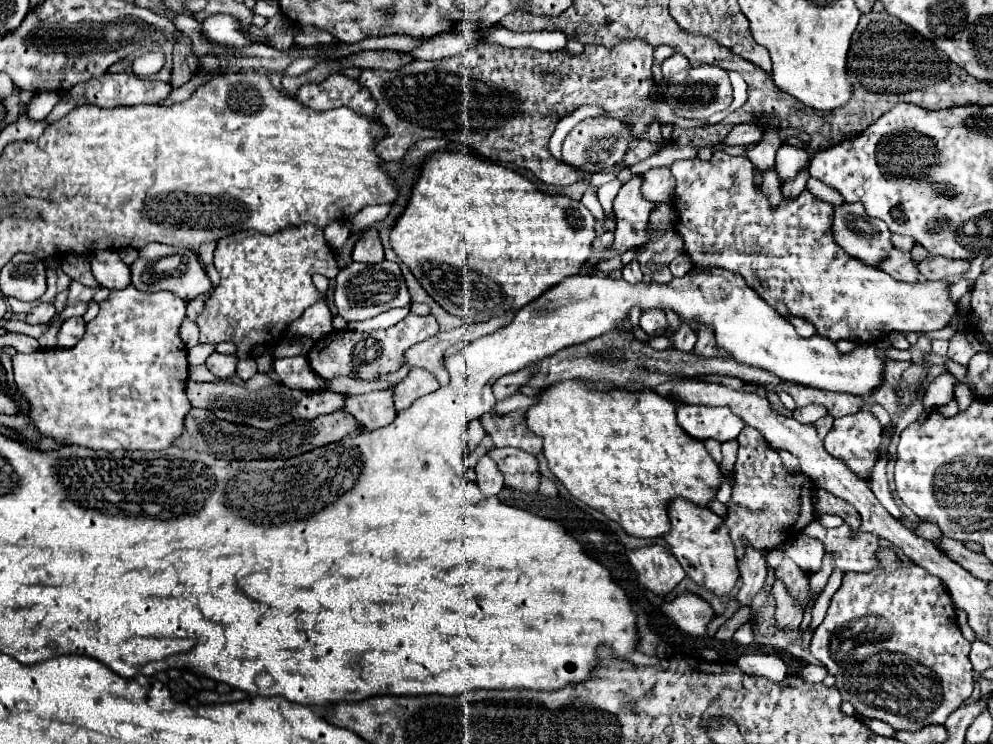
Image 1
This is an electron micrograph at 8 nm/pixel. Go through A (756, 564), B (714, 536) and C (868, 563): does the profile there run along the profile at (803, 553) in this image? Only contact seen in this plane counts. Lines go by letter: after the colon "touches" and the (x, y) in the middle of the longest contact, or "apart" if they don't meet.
A: apart
B: apart
C: touches (815, 538)

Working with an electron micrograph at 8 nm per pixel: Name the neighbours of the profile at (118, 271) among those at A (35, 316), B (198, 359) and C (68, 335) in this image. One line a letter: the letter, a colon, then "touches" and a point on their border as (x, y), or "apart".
A: apart
B: apart
C: apart

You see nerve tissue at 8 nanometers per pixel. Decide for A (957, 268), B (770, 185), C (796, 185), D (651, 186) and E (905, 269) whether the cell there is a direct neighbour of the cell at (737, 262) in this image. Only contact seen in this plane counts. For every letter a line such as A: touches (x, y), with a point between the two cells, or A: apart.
A: touches (940, 279)
B: touches (768, 200)
C: touches (794, 199)
D: touches (675, 184)
E: touches (894, 277)

